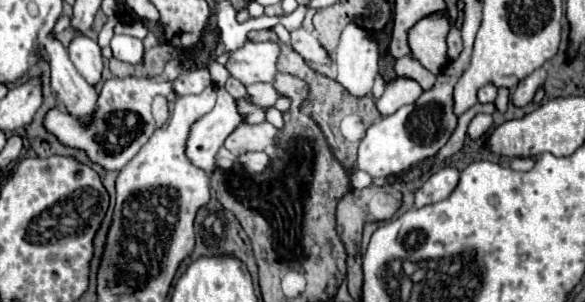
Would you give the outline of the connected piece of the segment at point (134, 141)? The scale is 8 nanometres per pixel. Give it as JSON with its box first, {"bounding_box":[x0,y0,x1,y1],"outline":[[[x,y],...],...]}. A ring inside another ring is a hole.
{"bounding_box":[44,77,170,171],"outline":[[[114,77],[102,85],[104,89],[100,93],[100,105],[88,127],[82,127],[74,115],[68,115],[60,107],[56,107],[44,119],[46,129],[52,135],[56,135],[60,143],[66,143],[76,149],[84,149],[90,155],[90,159],[94,163],[102,165],[104,169],[120,171],[140,151],[140,147],[150,139],[150,135],[156,129],[152,109],[150,109],[152,99],[156,95],[160,95],[162,91],[170,91],[170,83],[168,83],[168,89],[166,89],[166,83],[154,83],[152,79],[146,79],[146,83],[148,83],[148,93],[144,91],[144,95],[142,95],[138,91],[138,79],[122,81],[122,79]],[[134,83],[136,83],[136,87],[134,87]],[[118,105],[122,105],[122,107],[118,107]]]}

